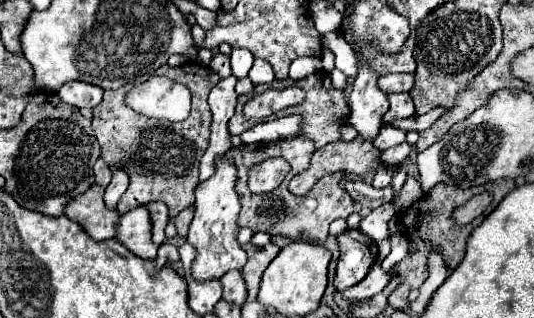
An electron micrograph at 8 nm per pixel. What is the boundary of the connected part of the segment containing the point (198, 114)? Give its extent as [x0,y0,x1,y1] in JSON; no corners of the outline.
[92,62,220,218]

